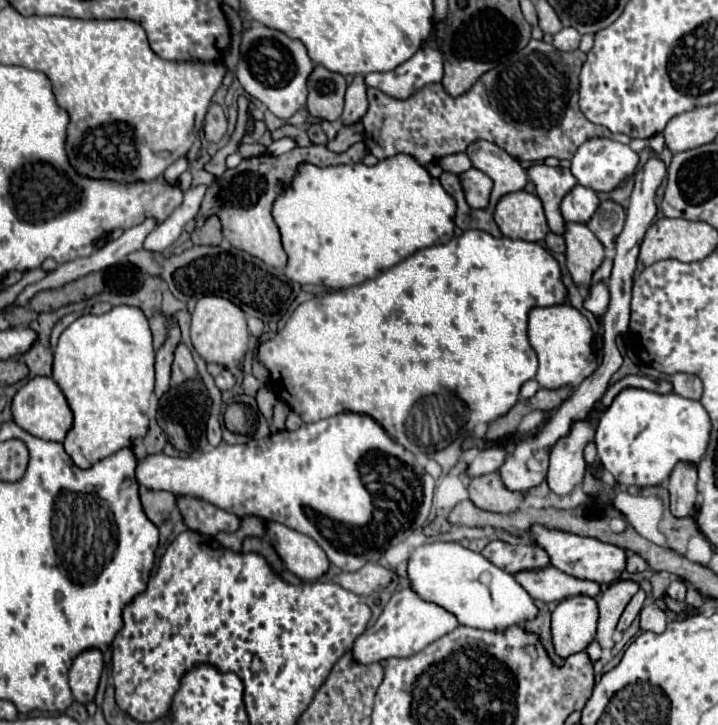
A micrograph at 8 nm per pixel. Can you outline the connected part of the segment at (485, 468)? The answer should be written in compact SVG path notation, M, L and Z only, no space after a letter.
M489 446L489 448L485 448L469 464L467 474L469 476L483 476L483 474L489 474L489 472L495 472L495 470L501 468L501 464L507 458L507 454L509 452L505 448L501 448L501 446Z

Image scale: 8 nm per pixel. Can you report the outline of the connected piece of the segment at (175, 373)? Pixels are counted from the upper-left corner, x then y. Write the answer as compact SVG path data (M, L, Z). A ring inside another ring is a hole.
M179 342L175 348L175 356L173 356L173 364L171 364L171 382L173 384L183 384L189 378L197 378L197 368L193 362L193 356L189 352L189 348Z

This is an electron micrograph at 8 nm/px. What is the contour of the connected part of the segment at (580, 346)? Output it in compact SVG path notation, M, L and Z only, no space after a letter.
M555 304L545 308L531 308L529 310L529 344L537 352L539 370L535 380L541 388L561 388L571 384L573 388L579 386L587 376L591 376L597 368L596 356L591 348L593 330L589 320L571 304Z

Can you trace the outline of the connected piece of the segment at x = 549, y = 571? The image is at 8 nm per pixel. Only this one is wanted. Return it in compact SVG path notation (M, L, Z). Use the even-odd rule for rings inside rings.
M553 566L539 568L539 572L517 572L515 580L527 590L533 600L543 602L561 602L575 594L585 594L593 598L599 594L599 584L573 578Z

